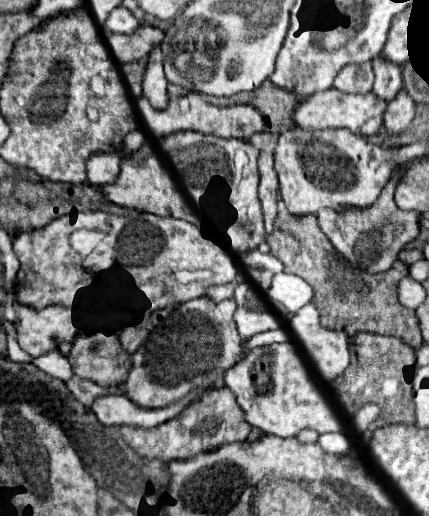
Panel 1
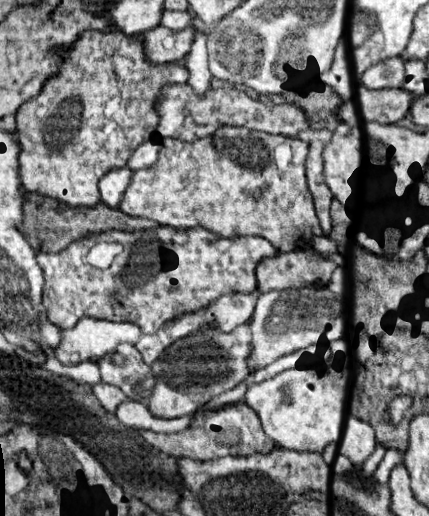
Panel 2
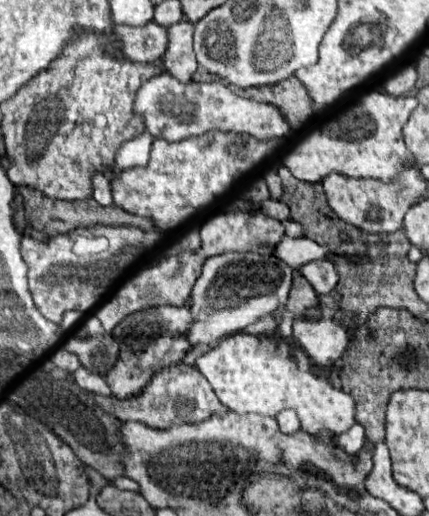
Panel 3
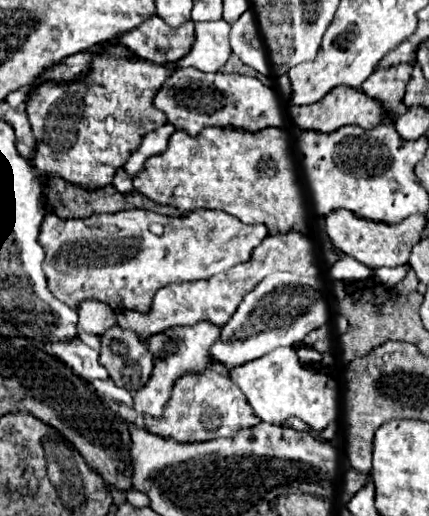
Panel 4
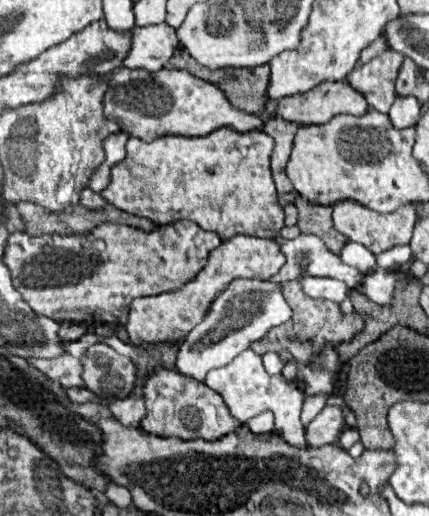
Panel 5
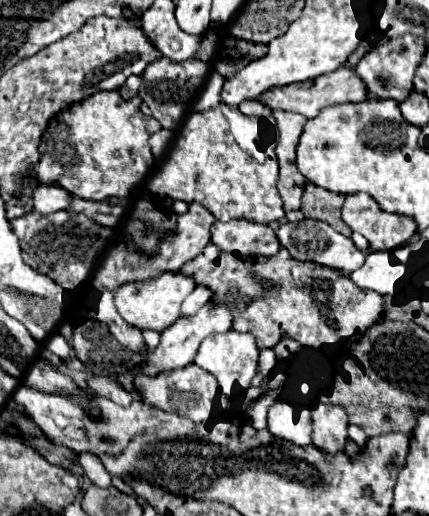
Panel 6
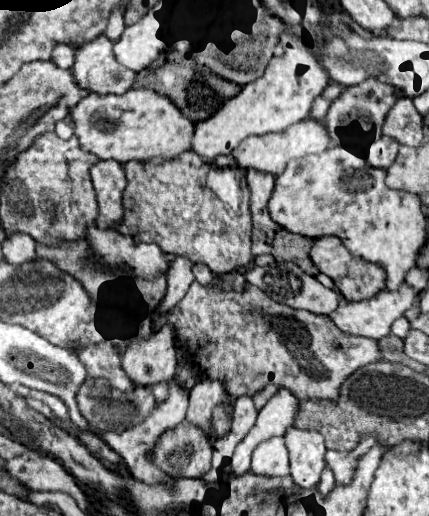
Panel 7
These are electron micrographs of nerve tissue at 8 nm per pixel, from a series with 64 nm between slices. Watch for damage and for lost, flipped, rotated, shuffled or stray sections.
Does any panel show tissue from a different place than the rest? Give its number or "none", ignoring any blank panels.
none

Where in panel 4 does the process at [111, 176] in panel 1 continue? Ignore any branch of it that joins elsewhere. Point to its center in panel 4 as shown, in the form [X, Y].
[123, 182]

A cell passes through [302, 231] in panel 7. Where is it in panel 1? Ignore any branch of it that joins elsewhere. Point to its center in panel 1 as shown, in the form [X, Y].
[310, 170]

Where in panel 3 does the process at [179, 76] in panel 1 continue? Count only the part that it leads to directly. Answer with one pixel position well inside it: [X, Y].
[270, 24]

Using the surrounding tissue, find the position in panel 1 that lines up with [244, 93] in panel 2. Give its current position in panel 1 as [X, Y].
[198, 97]

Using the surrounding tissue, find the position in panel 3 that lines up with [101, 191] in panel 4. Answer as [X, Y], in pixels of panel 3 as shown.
[83, 209]

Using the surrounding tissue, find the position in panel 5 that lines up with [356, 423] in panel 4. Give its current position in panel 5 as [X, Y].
[370, 408]

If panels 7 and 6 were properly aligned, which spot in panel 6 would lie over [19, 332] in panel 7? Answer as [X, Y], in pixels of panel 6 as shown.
[46, 283]

